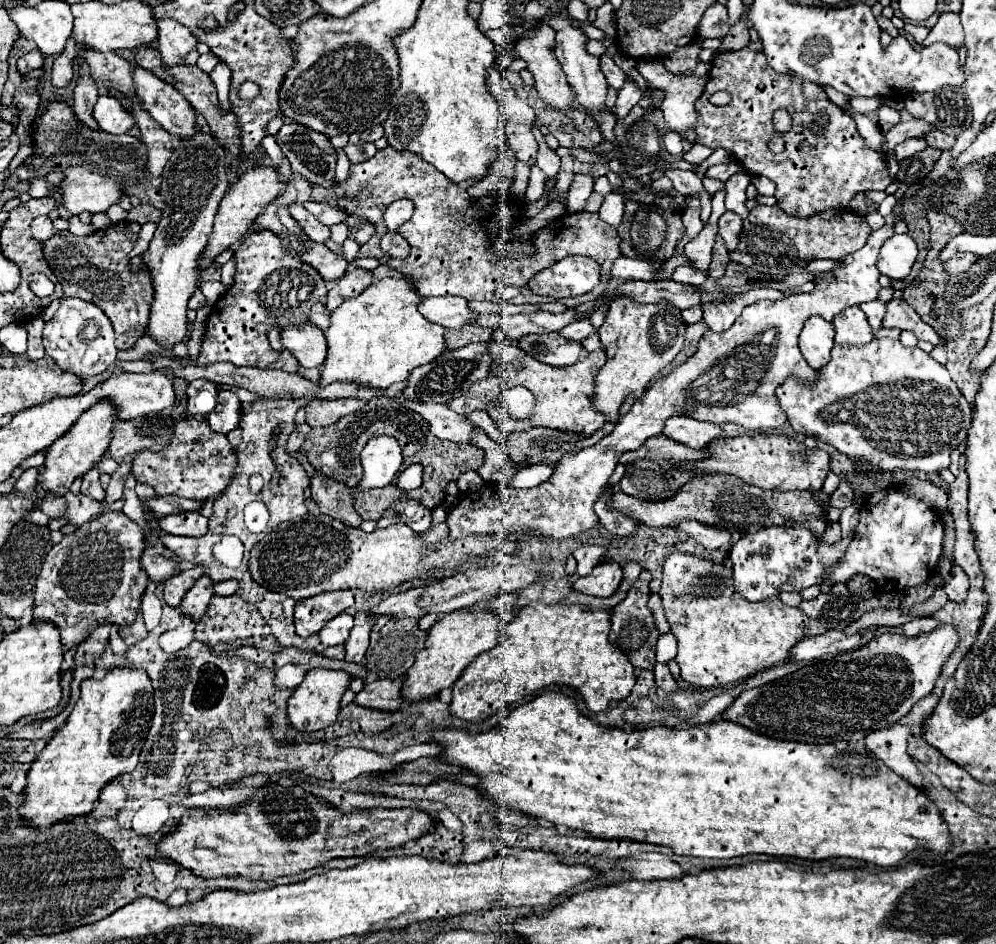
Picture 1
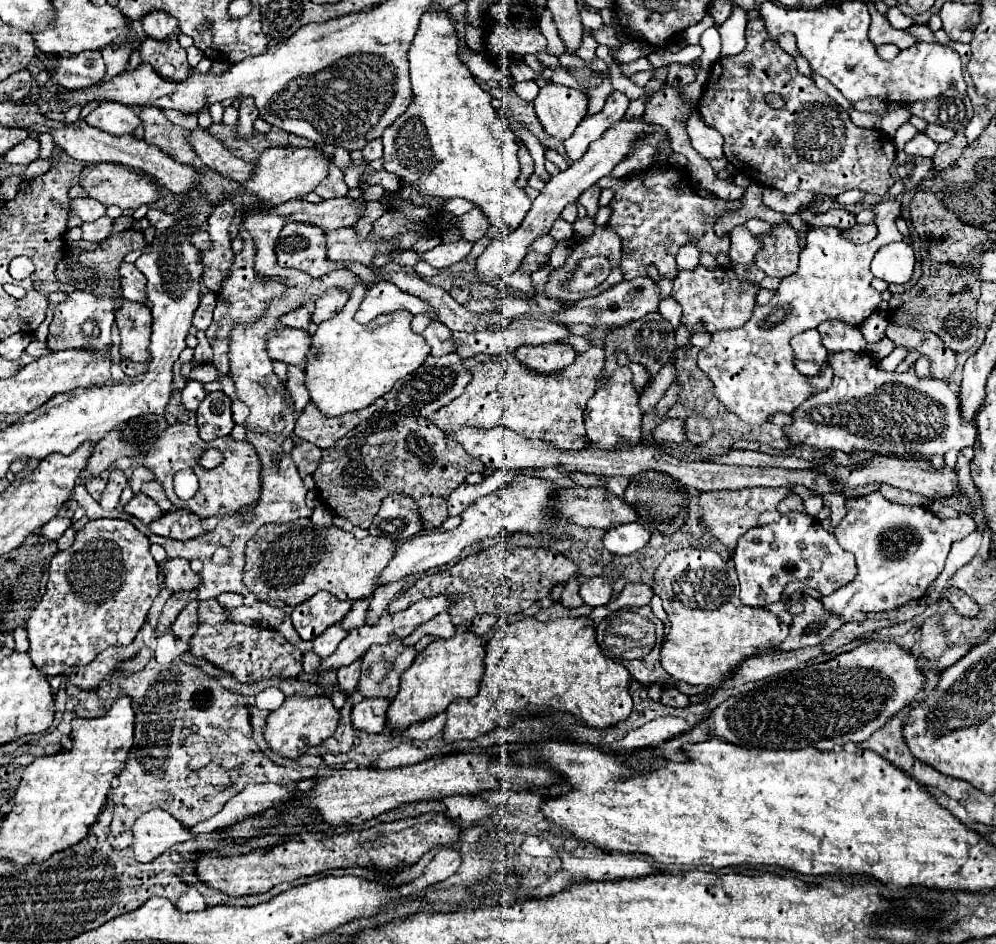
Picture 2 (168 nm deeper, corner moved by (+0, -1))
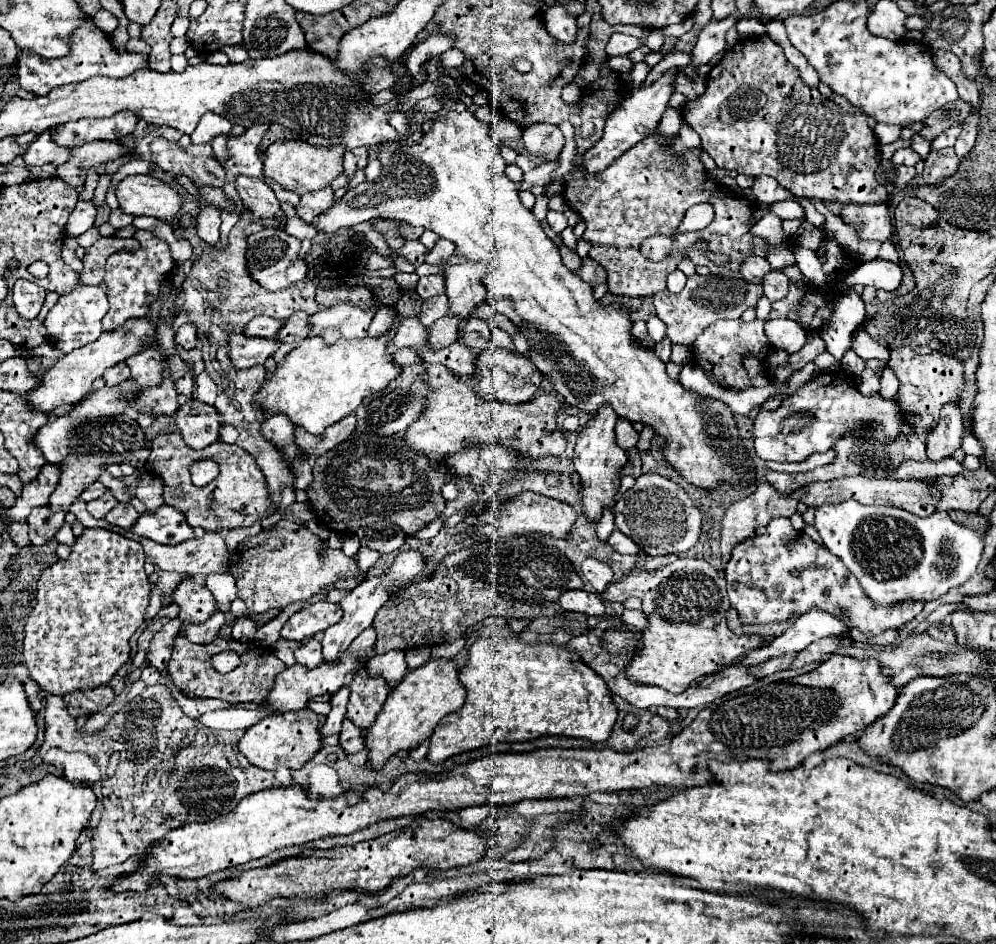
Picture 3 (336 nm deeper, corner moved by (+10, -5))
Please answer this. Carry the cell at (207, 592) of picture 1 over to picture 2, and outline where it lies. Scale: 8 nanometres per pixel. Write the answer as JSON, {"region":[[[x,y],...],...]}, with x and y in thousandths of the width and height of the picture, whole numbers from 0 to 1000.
{"region":[[[199,635],[189,637],[189,641],[187,641],[187,643],[183,645],[183,649],[179,651],[177,660],[171,664],[171,666],[173,666],[173,673],[175,673],[177,677],[189,679],[189,677],[195,673],[195,668],[197,668],[197,664],[199,664],[199,651],[197,651],[197,647],[199,647]]]}

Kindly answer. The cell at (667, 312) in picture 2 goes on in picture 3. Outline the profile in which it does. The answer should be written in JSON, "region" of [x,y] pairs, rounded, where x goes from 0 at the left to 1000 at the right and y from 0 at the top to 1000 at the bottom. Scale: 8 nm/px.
{"region":[[[653,336],[649,342],[651,342],[651,353],[655,355],[655,359],[657,359],[659,363],[669,357],[670,345],[667,344],[661,336]]]}

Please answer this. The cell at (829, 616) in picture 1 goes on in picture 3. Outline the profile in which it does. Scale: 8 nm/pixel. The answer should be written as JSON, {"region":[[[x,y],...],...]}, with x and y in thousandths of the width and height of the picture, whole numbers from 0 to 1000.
{"region":[[[787,692],[787,694],[775,696],[775,698],[771,698],[771,700],[763,702],[763,704],[757,704],[753,709],[753,713],[759,715],[759,717],[769,717],[769,715],[775,715],[779,711],[787,711],[787,709],[791,709],[795,704],[797,696],[799,696],[799,692]]]}

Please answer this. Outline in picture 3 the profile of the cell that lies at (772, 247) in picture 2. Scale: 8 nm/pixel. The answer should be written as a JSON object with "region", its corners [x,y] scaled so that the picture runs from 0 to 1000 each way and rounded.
{"region":[[[775,285],[773,289],[767,291],[765,304],[767,304],[767,313],[773,319],[781,319],[781,317],[785,317],[791,310],[791,293],[785,287]]]}

